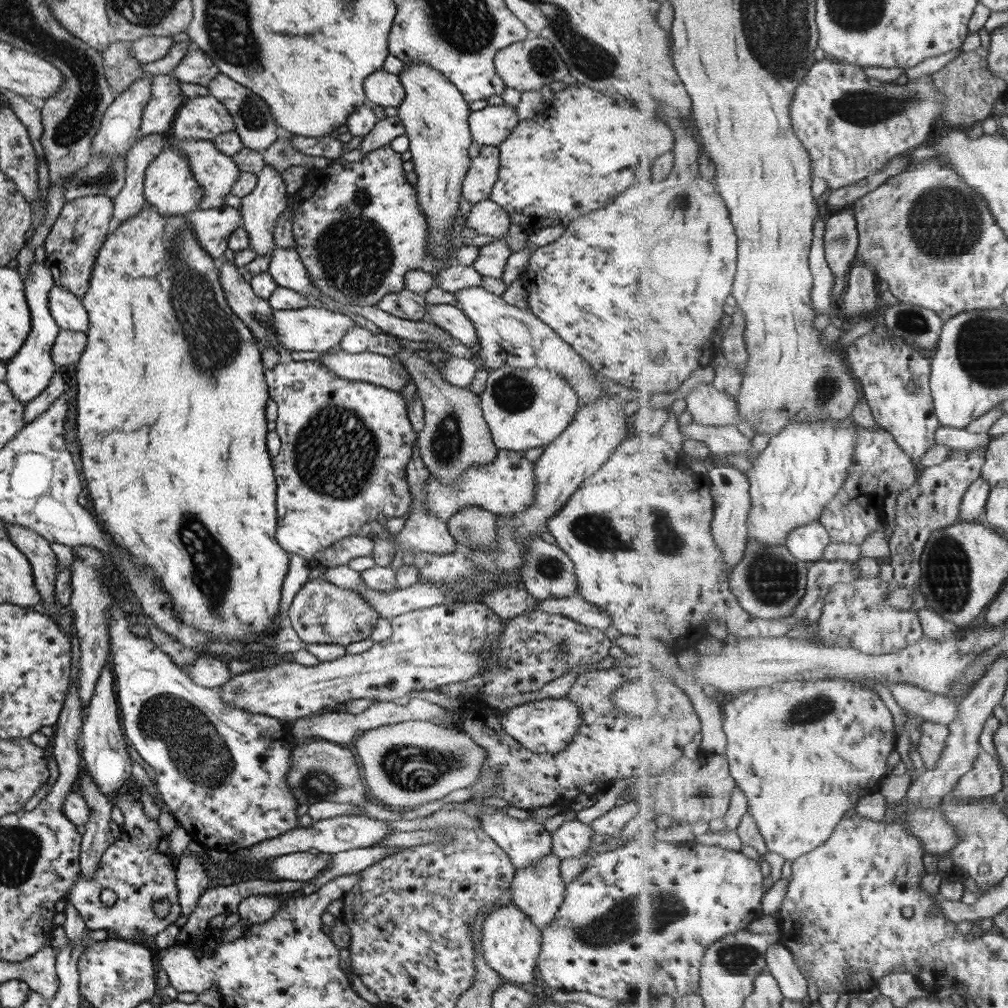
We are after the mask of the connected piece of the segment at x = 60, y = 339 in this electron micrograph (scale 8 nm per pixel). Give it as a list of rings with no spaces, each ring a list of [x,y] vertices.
[[[59,329],[51,345],[51,362],[57,367],[76,364],[84,351],[85,343],[84,332]]]

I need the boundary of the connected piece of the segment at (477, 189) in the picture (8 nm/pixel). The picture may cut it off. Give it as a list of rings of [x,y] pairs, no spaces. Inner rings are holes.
[[[479,145],[477,156],[471,160],[460,184],[463,198],[476,203],[487,199],[498,173],[498,150],[491,145]]]

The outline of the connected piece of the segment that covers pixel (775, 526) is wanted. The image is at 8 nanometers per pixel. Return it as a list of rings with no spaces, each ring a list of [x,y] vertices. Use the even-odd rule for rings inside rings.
[[[852,417],[843,422],[803,422],[783,428],[779,436],[770,439],[766,449],[753,460],[753,466],[747,471],[751,488],[751,511],[747,521],[749,539],[757,539],[768,545],[785,545],[788,534],[801,525],[819,521],[827,507],[846,483],[850,472],[848,468],[854,462],[857,447],[857,426]]]

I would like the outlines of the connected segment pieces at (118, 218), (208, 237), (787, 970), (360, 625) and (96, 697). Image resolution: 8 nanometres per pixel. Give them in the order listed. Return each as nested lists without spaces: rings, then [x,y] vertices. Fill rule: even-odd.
[[[143,135],[124,155],[124,183],[112,198],[112,220],[115,224],[135,216],[144,206],[144,170],[165,148],[166,135]]]
[[[223,204],[219,208],[198,209],[187,215],[199,246],[214,260],[221,259],[227,249],[227,237],[242,224],[240,211]]]
[[[781,942],[772,944],[766,954],[767,971],[778,981],[785,998],[801,1001],[807,998],[809,986],[794,954]]]
[[[315,572],[293,597],[285,624],[291,626],[304,643],[337,644],[345,647],[369,637],[378,618],[378,612],[358,592],[339,588]]]
[[[109,664],[103,665],[95,681],[91,698],[84,708],[79,738],[82,768],[103,794],[117,794],[117,790],[131,779],[132,760],[126,751],[121,724],[117,719],[117,705],[113,692],[113,673]]]

